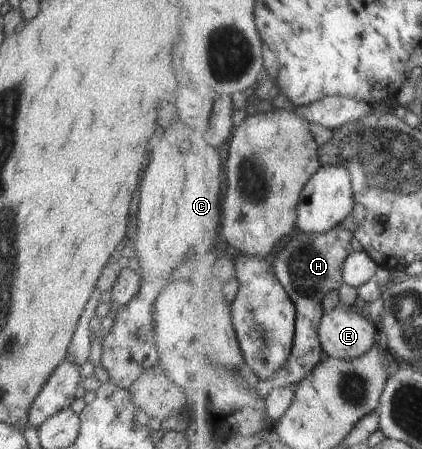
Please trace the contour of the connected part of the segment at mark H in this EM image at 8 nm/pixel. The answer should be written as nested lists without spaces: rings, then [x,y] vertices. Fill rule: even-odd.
[[[340,225],[332,228],[330,232],[318,234],[318,236],[299,230],[286,239],[273,256],[272,269],[282,284],[286,286],[286,290],[297,305],[298,332],[292,358],[288,360],[288,364],[276,376],[272,376],[268,380],[259,380],[256,384],[262,398],[267,399],[268,395],[278,386],[294,386],[298,382],[301,383],[322,362],[325,348],[321,341],[320,326],[322,326],[322,318],[326,314],[322,301],[328,292],[339,290],[345,283],[344,266],[346,266],[349,256],[354,254],[354,248],[352,248],[352,238],[354,237],[355,233],[352,230],[346,230]]]

